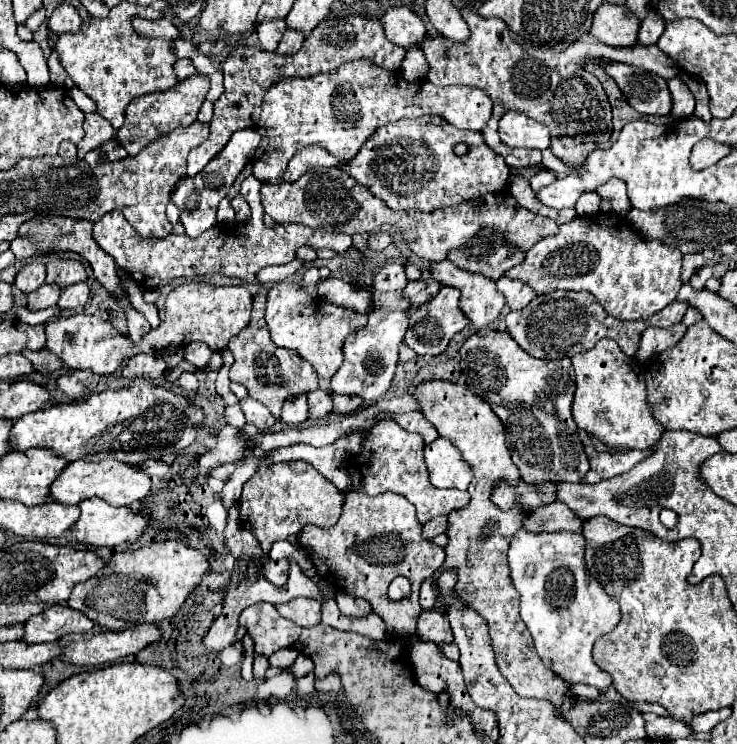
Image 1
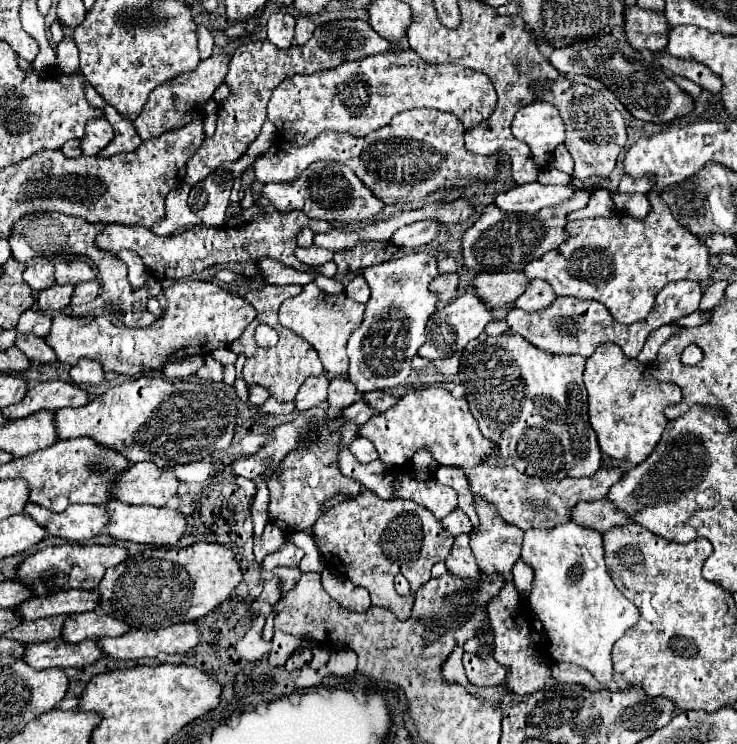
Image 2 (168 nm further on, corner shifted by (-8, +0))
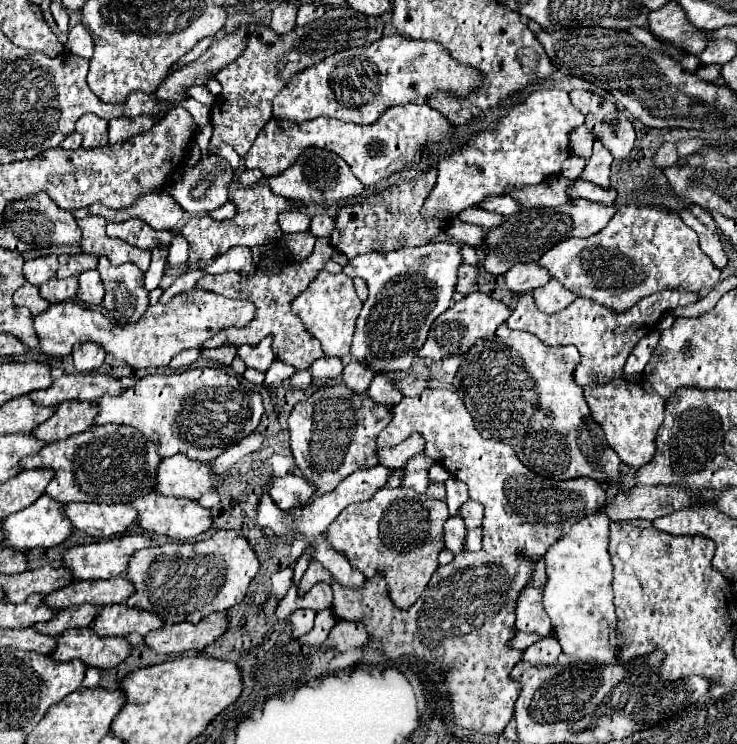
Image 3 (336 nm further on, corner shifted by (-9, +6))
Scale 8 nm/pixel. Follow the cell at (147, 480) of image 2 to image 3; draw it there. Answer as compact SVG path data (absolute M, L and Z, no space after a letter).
M178 453L160 461L154 491L166 497L198 499L206 489L212 487L208 471L208 463L190 461L186 455Z

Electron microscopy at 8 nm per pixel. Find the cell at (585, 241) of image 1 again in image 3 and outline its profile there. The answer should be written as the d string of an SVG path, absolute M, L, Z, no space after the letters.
M632 189L628 203L620 205L610 223L588 239L566 239L540 257L540 265L570 289L576 297L598 301L612 311L626 311L642 297L662 289L712 289L720 279L720 269L700 251L698 235L684 225L676 211L646 203L646 191Z

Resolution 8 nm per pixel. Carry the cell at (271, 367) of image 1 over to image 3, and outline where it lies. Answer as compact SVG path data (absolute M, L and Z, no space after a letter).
M318 239L314 253L310 257L306 257L304 261L296 263L288 263L280 273L264 273L264 271L256 271L254 275L242 275L242 273L222 273L222 275L206 275L204 279L200 279L196 283L196 287L200 289L208 289L208 291L216 291L220 295L226 297L234 297L234 299L248 299L256 305L256 317L250 325L246 325L244 329L230 329L224 333L218 333L216 337L208 339L202 349L208 347L218 347L218 345L226 345L226 341L230 341L230 345L258 345L262 337L272 335L272 351L276 355L278 361L284 361L288 365L292 365L296 371L306 371L318 357L322 357L322 347L316 341L316 337L312 337L306 327L302 325L302 321L290 311L290 303L294 297L298 297L298 293L306 291L310 281L324 269L326 261L332 257L334 247L330 245L328 239Z

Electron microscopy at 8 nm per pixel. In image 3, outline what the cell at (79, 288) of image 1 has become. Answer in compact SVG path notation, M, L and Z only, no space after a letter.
M86 271L78 277L80 289L78 289L78 299L84 301L86 305L100 305L104 297L104 285L100 279L98 271Z

